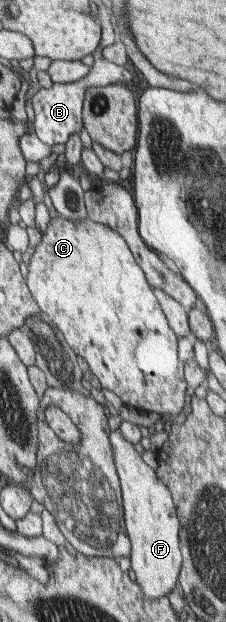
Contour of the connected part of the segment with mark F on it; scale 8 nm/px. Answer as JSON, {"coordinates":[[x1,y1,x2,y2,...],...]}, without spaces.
{"coordinates":[[119,429,110,433,114,460,118,475,121,475,122,497,125,503,126,527,131,539,130,562,139,586,146,598,166,596,178,588,180,569,184,565,181,551,181,521,172,503,172,492,162,481,158,481,154,469,150,469,130,440]]}

